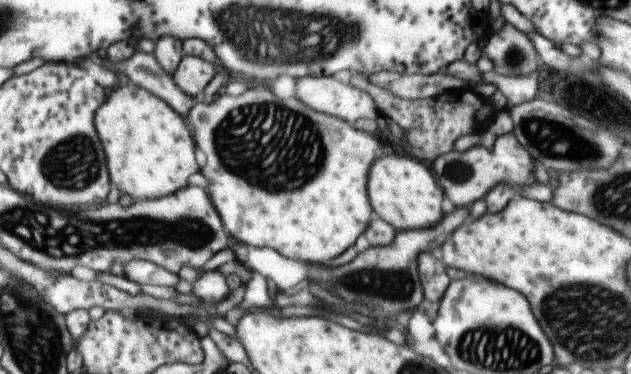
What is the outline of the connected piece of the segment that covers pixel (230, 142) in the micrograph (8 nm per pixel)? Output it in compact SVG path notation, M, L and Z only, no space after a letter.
M246 90L240 96L222 94L214 103L200 108L193 127L194 140L204 158L200 174L208 180L205 191L210 192L218 216L235 242L256 248L268 247L284 258L322 264L352 246L372 220L368 178L380 144L372 134L354 130L340 118L314 112L296 98L278 100L268 90Z

